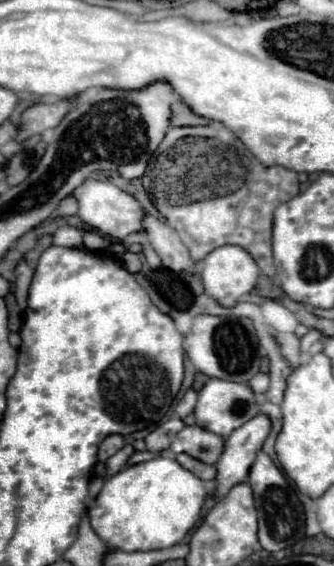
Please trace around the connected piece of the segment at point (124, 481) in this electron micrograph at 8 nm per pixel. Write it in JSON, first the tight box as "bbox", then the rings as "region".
{"bbox":[88,456,206,550],"region":[[[158,456],[148,462],[128,466],[108,476],[94,506],[88,510],[94,532],[118,550],[160,550],[184,540],[196,526],[204,498],[206,482],[184,470],[172,456]]]}

